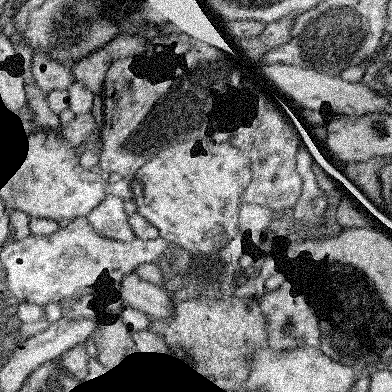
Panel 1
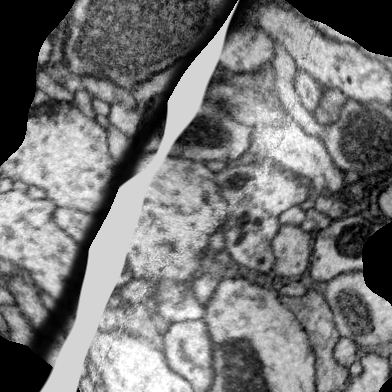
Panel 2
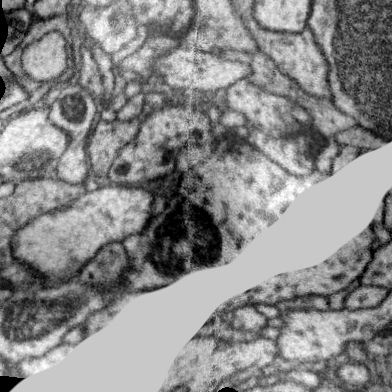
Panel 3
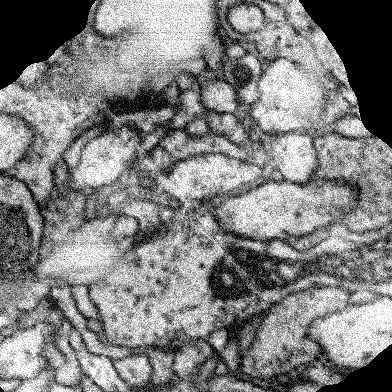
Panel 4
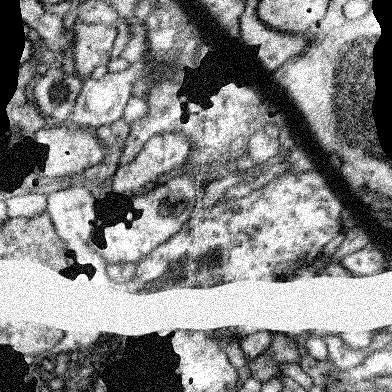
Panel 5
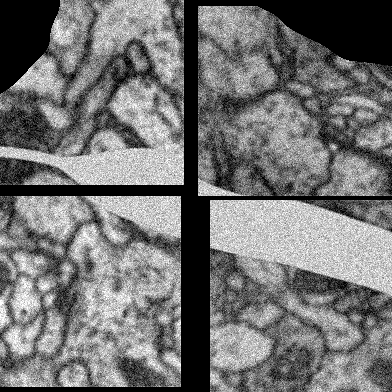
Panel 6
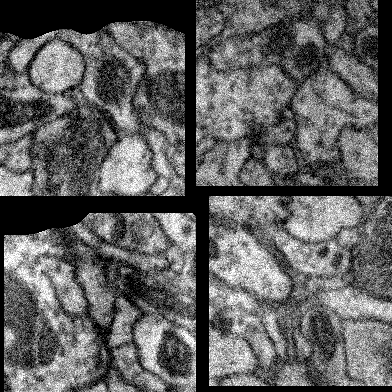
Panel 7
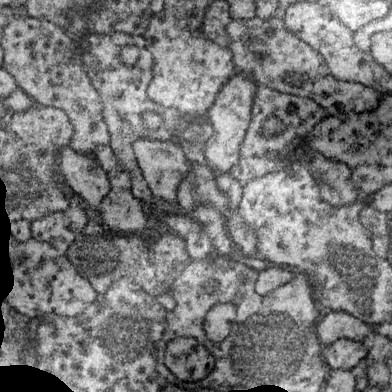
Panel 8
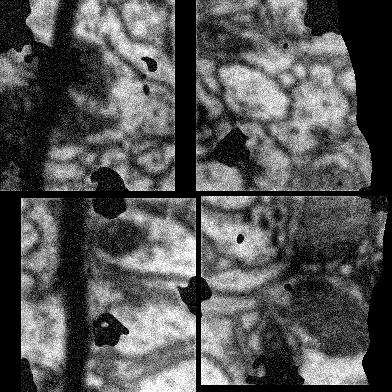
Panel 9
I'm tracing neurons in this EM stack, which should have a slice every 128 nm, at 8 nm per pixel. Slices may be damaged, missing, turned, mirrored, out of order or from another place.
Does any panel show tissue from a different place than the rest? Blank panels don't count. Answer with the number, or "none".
8

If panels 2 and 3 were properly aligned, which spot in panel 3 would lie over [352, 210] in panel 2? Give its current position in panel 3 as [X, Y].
[91, 91]

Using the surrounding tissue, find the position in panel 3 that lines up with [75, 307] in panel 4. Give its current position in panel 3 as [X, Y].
[384, 228]

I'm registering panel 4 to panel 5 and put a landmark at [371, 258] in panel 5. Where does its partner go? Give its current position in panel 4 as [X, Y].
[125, 391]

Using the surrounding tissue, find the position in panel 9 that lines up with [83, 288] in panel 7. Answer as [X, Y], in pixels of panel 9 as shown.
[143, 44]

